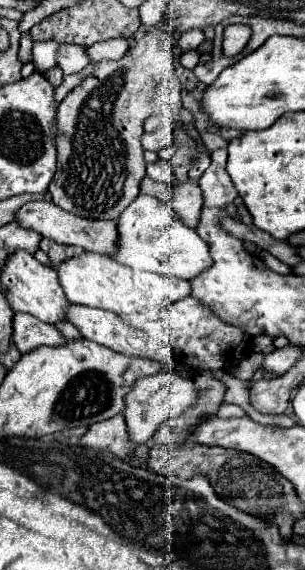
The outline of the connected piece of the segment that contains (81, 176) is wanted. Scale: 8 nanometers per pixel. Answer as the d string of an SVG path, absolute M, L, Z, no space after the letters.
M154 27L138 43L134 43L134 47L120 61L100 61L96 71L66 95L66 99L58 105L56 115L58 171L48 187L52 201L58 207L86 219L118 219L122 211L138 197L140 181L146 175L144 149L140 145L143 125L153 112L153 89L164 78L177 78L174 64L172 41L162 27Z

